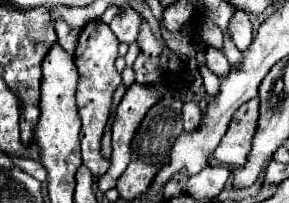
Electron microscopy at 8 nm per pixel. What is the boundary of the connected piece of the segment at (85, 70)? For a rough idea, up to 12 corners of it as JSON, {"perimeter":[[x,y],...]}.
{"perimeter":[[102,19],[80,33],[76,107],[82,161],[106,173],[100,139],[121,74],[119,41]]}

